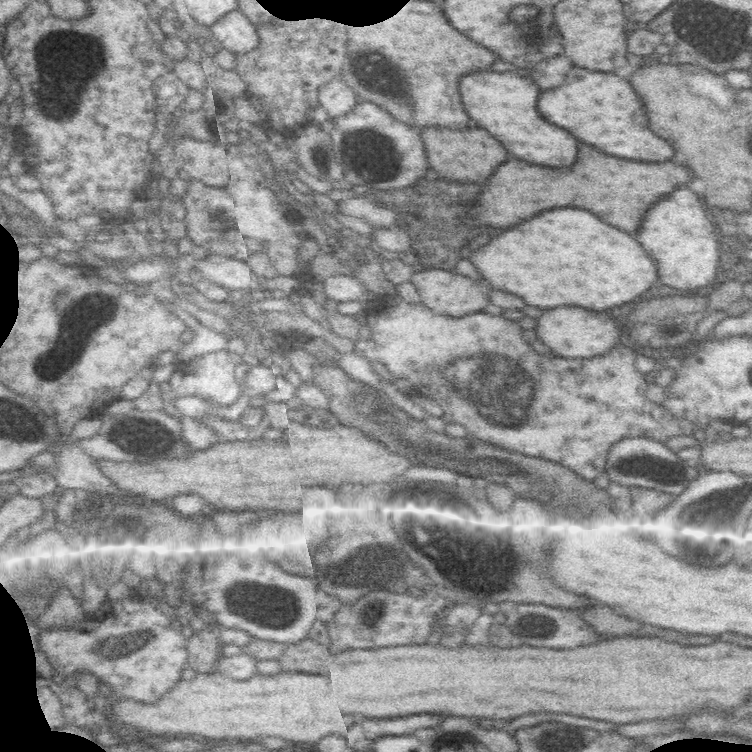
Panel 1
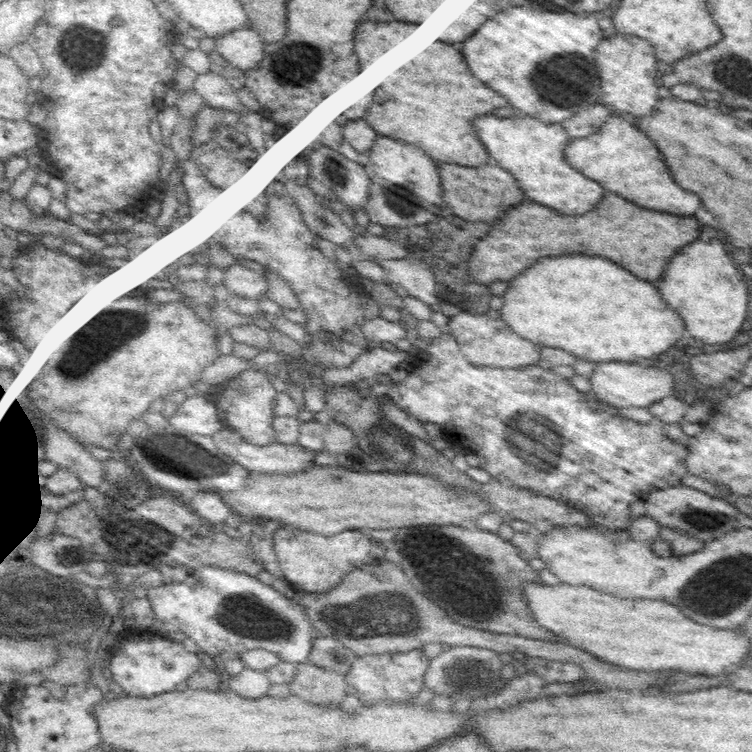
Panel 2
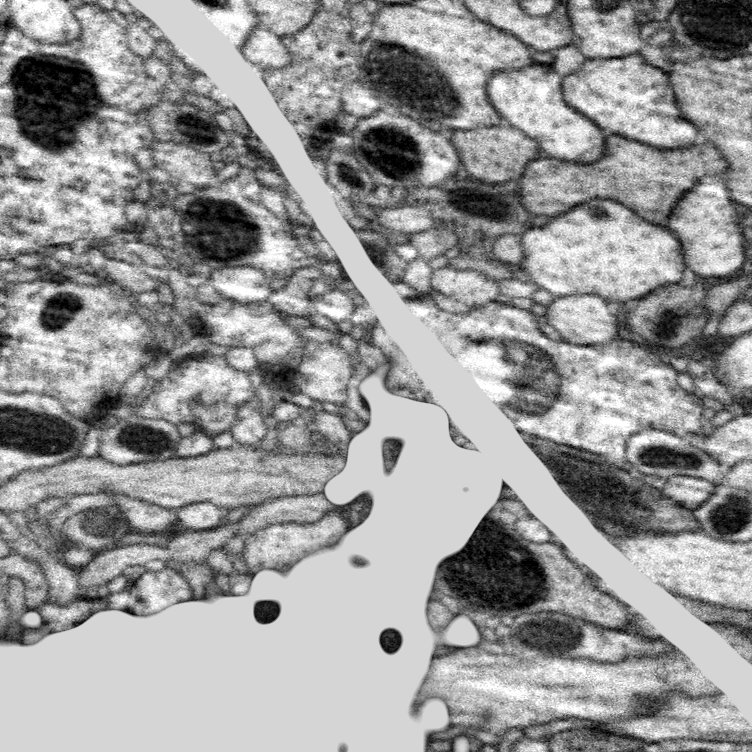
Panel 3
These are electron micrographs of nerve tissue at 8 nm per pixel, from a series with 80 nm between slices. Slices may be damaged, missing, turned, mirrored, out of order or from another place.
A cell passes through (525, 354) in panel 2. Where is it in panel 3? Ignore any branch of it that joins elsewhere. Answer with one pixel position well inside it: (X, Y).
(472, 288)

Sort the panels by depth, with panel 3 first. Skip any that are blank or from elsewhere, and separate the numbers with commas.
3, 1, 2

